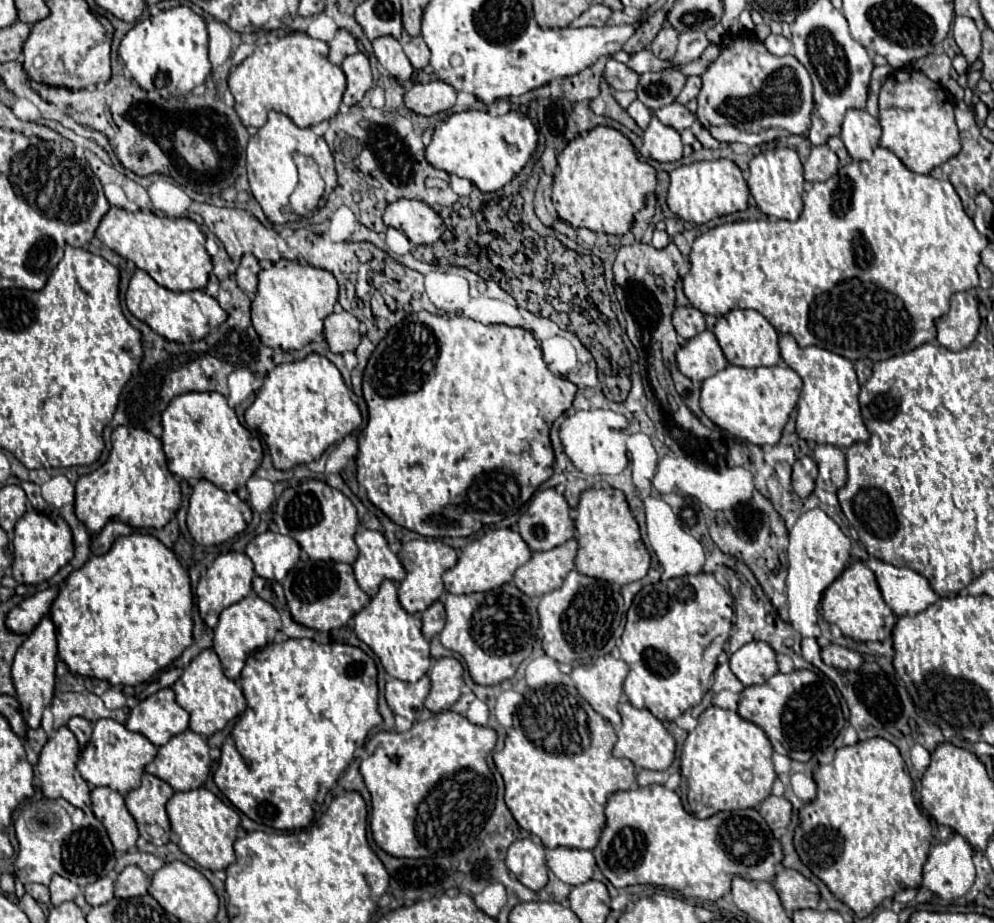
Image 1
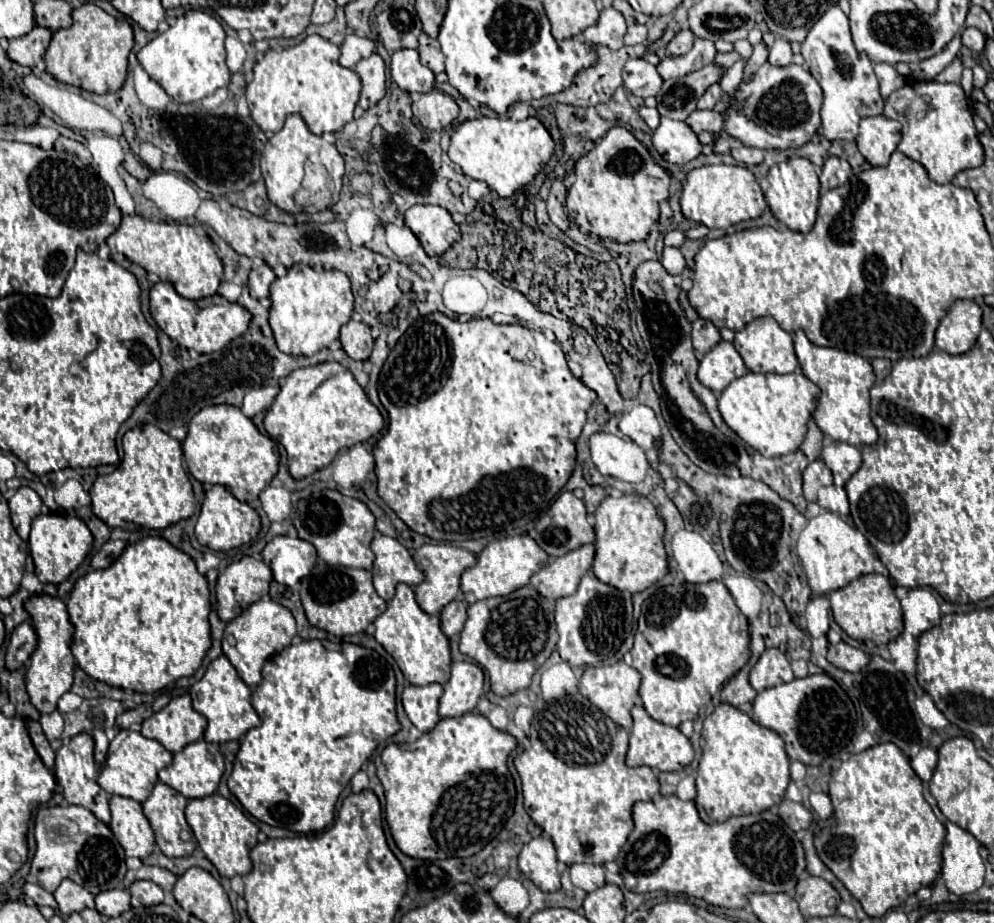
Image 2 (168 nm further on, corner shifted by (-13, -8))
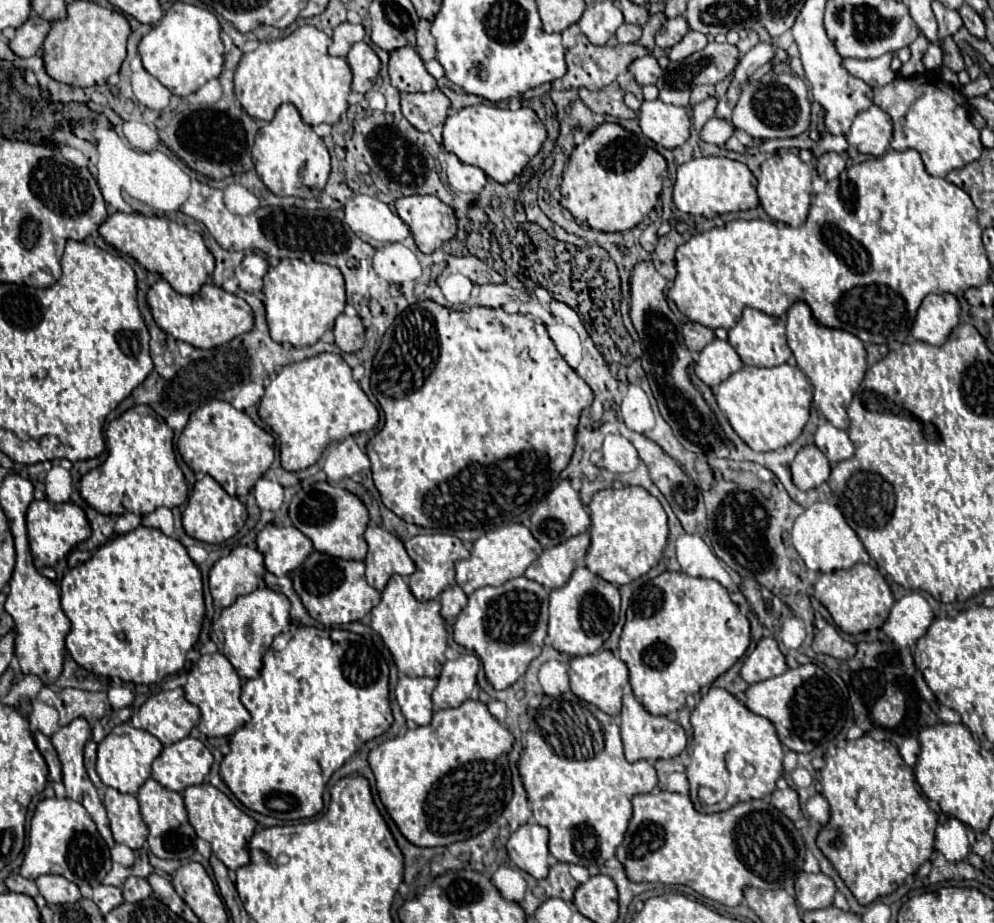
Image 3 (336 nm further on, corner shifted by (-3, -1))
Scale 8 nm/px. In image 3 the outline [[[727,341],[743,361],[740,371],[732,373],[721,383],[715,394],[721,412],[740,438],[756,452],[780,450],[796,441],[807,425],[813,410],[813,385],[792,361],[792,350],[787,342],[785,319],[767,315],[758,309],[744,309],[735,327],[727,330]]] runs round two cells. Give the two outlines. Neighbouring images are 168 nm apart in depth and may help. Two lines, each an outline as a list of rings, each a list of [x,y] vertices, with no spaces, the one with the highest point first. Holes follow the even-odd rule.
[[[744,309],[735,327],[727,330],[727,341],[736,350],[743,366],[777,367],[792,361],[792,350],[787,342],[785,319],[767,315],[758,309]]]
[[[793,362],[769,368],[742,366],[721,383],[715,396],[734,432],[756,452],[780,450],[796,441],[813,410],[813,385]]]

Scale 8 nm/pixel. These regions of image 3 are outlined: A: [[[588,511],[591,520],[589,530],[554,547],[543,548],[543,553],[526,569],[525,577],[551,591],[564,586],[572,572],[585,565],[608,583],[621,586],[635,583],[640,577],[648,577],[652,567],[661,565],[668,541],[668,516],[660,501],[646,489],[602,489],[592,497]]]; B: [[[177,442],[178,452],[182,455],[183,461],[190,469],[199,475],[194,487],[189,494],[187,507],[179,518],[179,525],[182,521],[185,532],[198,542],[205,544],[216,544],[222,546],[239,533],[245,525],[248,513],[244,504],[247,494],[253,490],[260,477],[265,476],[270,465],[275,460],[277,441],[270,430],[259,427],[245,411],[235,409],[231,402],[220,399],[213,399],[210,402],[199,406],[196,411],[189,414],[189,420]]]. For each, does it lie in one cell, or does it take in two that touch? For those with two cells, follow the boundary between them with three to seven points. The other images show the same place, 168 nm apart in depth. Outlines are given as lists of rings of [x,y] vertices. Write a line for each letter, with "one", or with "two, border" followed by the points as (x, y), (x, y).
A: two, border (588, 531), (590, 541), (584, 556), (584, 564)
B: two, border (199, 475), (203, 473), (209, 474), (230, 495), (242, 499)

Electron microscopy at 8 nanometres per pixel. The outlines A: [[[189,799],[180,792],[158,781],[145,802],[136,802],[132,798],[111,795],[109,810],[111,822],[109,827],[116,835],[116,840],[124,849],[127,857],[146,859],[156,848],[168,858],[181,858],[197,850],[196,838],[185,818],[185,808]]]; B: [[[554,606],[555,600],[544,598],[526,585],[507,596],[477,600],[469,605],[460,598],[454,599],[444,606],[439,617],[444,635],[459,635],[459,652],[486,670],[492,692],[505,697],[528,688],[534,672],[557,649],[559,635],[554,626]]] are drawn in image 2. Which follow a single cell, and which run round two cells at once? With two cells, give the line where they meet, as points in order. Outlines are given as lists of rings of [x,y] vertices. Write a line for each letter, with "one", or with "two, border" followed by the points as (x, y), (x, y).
A: two, border (141, 803), (142, 813), (154, 834), (156, 847)
B: two, border (467, 605), (466, 619), (459, 635)

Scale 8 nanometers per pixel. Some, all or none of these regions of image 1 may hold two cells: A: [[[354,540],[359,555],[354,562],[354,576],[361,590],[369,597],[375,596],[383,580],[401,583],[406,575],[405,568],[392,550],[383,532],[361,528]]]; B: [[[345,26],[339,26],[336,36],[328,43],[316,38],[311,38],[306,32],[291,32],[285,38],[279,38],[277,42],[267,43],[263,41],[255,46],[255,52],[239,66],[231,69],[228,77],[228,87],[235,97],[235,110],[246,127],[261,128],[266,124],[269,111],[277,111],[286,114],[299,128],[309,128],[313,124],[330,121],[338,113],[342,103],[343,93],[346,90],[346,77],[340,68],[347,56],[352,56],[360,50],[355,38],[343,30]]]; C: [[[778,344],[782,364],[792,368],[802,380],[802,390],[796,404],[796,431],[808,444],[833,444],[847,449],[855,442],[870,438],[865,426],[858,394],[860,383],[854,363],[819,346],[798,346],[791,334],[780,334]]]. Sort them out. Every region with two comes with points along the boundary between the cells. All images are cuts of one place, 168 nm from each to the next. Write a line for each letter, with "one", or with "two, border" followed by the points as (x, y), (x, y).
A: one
B: two, border (328, 43), (327, 58), (339, 66)
C: one

